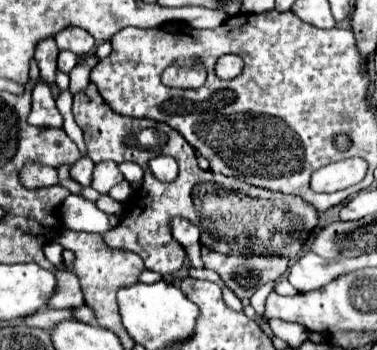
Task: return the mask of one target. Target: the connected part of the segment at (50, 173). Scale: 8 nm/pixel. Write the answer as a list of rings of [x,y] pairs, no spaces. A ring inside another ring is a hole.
[[[26,162],[24,168],[20,170],[20,184],[24,188],[46,188],[46,186],[54,186],[60,184],[58,178],[58,170],[50,168],[50,166],[40,166],[40,162]]]

